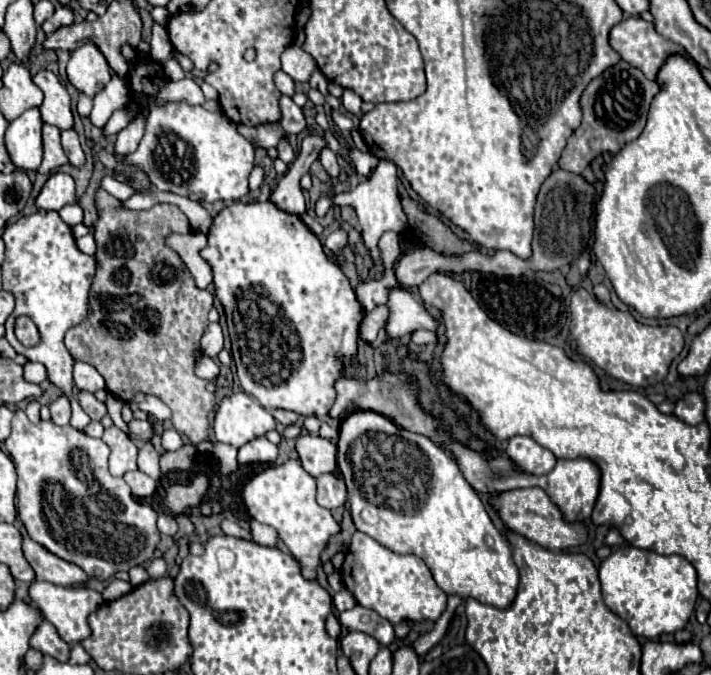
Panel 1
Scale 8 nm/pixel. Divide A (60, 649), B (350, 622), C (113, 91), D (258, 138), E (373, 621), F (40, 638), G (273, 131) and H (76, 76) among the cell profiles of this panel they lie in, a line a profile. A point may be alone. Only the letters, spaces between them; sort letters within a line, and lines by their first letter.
A F
B E
C
D G
H

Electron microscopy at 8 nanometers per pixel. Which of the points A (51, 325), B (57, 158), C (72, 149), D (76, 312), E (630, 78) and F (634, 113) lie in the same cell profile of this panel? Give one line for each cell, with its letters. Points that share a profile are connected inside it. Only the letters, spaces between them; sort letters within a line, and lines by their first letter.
A D
B
C
E F

